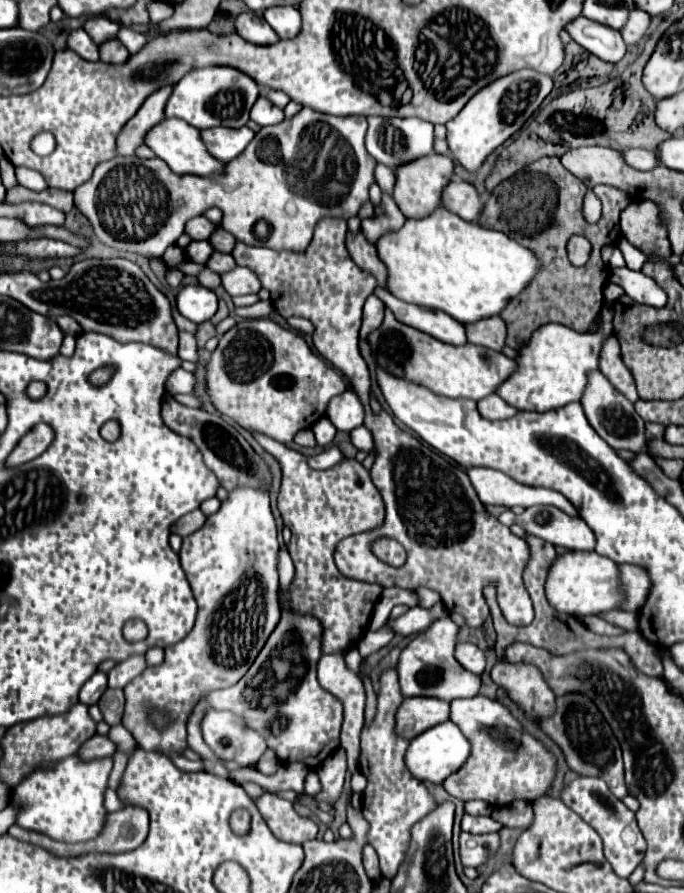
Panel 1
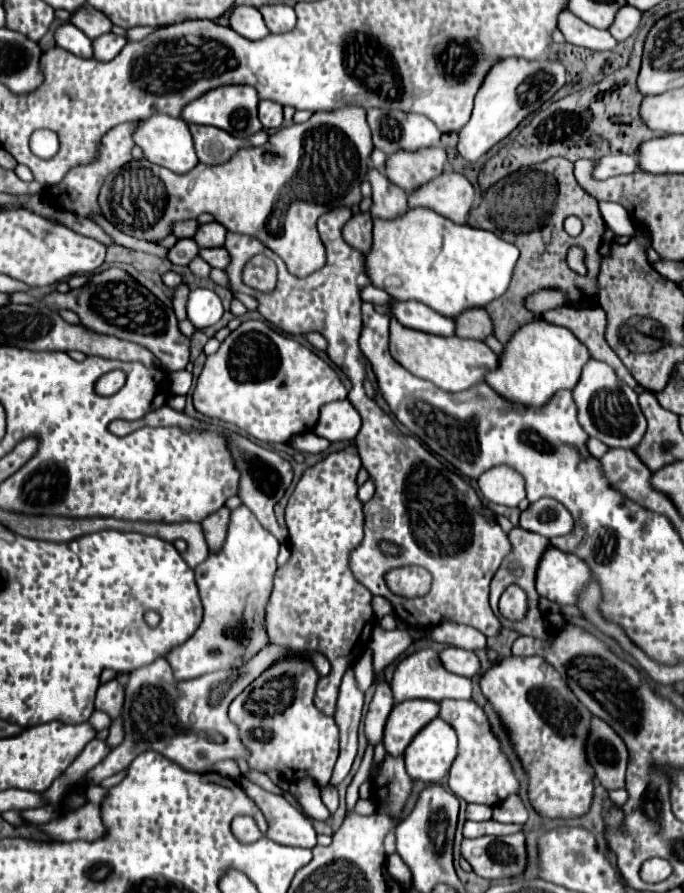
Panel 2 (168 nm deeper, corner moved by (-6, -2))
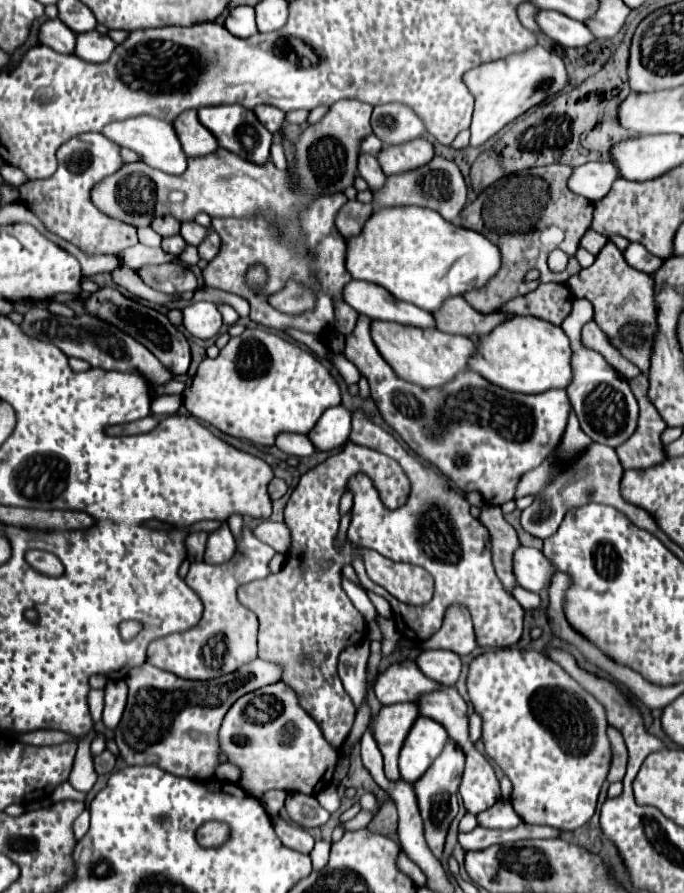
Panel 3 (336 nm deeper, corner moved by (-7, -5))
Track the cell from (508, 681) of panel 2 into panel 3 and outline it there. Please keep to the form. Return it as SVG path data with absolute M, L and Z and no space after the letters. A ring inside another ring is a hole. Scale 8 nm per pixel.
M497 649L471 661L467 691L473 709L483 717L485 753L513 783L511 803L525 823L573 831L585 825L597 805L597 795L609 771L611 749L603 705L573 681L557 663L533 649Z

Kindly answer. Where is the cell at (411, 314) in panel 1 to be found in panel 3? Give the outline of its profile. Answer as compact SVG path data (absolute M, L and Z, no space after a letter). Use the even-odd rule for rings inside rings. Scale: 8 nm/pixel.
M353 279L353 281L349 281L349 285L345 285L343 299L357 313L363 313L377 321L393 321L393 323L413 325L413 327L421 327L421 329L435 327L433 315L429 311L395 299L381 285Z

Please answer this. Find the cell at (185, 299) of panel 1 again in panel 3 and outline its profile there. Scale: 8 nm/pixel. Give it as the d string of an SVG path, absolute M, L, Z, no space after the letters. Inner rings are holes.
M191 301L183 309L183 325L193 337L209 339L219 333L223 319L221 319L221 313L215 303Z

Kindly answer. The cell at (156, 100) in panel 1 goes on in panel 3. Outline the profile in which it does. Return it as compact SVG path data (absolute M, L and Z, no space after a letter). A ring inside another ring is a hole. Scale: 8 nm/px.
M85 133L61 145L57 149L57 159L59 169L53 177L27 181L19 187L23 203L45 223L45 227L87 253L117 255L121 249L137 245L135 227L105 215L91 201L91 189L123 165L121 147L117 147L117 143L107 139L103 133Z

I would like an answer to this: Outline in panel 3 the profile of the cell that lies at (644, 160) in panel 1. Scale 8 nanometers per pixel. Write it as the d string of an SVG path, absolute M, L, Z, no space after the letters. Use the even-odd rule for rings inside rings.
M589 161L573 169L569 189L577 195L585 195L589 201L595 203L607 195L617 177L619 171L613 161Z

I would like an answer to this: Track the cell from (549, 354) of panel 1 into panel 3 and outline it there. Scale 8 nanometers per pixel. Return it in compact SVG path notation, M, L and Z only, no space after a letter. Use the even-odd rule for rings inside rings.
M515 315L511 321L505 321L503 325L497 325L489 335L479 337L477 353L469 359L469 369L477 371L481 377L485 377L489 383L503 387L513 393L525 393L525 395L537 395L549 389L567 389L571 383L571 357L573 349L569 343L569 337L565 331L549 321L541 321L537 317L519 317Z

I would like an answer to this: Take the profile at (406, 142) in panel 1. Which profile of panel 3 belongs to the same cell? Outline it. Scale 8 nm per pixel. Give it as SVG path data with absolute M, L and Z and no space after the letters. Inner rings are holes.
M387 103L377 105L371 117L373 133L383 141L383 145L401 145L425 135L425 123L405 105Z

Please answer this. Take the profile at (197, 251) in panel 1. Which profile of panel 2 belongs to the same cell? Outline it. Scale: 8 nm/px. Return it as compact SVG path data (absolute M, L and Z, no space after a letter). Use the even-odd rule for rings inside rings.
M182 238L168 250L168 260L172 264L180 264L180 266L190 264L190 260L194 256L198 256L198 246L192 238Z

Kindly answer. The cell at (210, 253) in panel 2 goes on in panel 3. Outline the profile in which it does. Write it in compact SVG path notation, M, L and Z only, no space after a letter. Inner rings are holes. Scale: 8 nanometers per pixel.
M211 231L207 235L207 239L199 245L199 257L205 259L205 261L213 261L219 249L221 249L221 239L219 239L219 235L215 231Z

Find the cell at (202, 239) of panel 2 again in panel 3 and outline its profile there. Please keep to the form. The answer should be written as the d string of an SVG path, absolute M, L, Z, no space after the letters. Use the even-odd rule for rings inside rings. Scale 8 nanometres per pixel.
M195 221L181 225L181 237L183 237L189 245L199 247L199 243L201 243L201 239L205 239L205 235L209 235L209 229L197 225Z

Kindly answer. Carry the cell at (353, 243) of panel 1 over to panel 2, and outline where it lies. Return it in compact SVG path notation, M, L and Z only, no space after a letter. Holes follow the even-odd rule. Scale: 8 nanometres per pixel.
M370 212L354 214L344 224L342 236L352 248L366 254L370 250L370 246L372 246L372 216L370 216Z

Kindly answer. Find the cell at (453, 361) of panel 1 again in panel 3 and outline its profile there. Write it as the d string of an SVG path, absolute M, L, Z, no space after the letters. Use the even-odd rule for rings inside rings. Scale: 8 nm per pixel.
M373 321L373 341L383 355L383 359L391 365L391 369L405 381L411 381L419 387L443 387L445 383L453 381L455 375L467 369L469 359L475 355L475 345L469 337L449 335L437 329L417 329L399 323L385 323Z

